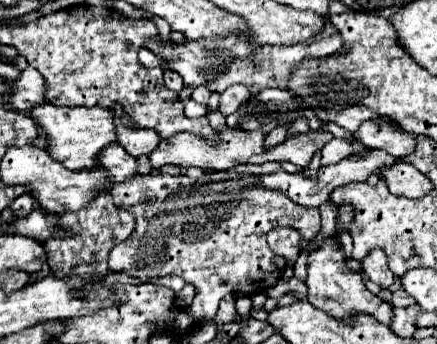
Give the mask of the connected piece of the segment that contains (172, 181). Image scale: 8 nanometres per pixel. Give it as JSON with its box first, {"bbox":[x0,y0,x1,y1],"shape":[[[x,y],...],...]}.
{"bbox":[108,170,320,322],"shape":[[[230,170],[208,172],[198,180],[190,180],[184,174],[170,176],[170,174],[158,172],[158,174],[134,176],[132,180],[114,184],[110,194],[116,206],[128,210],[134,216],[136,228],[122,244],[116,244],[110,250],[108,268],[120,268],[120,272],[126,272],[128,276],[136,276],[142,282],[152,276],[170,276],[170,274],[182,276],[186,282],[196,286],[196,296],[190,308],[192,312],[196,312],[198,322],[210,322],[218,310],[220,300],[226,294],[264,292],[280,280],[286,268],[286,260],[270,252],[266,244],[268,230],[272,230],[274,226],[298,228],[300,234],[304,236],[304,248],[320,230],[318,208],[304,208],[292,202],[284,192],[262,188],[258,182],[258,176],[248,172],[230,172]]]}

